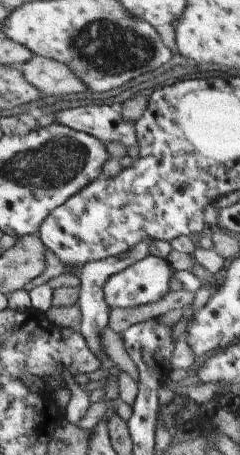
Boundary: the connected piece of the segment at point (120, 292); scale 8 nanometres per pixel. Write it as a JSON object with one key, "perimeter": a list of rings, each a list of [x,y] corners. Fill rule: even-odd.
{"perimeter":[[[149,254],[143,260],[122,269],[105,281],[103,287],[105,302],[111,309],[113,307],[133,308],[157,302],[169,290],[175,289],[175,282],[171,279],[174,272],[167,260]]]}

